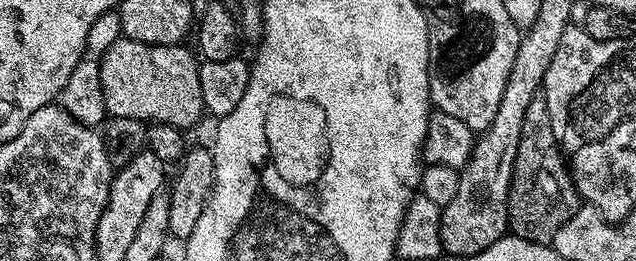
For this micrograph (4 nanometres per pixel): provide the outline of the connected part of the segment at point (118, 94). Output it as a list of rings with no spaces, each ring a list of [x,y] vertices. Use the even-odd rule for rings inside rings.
[[[117,39],[107,53],[101,55],[101,84],[106,112],[112,117],[131,117],[142,123],[166,123],[178,129],[193,127],[206,114],[203,89],[199,89],[199,59],[185,45],[147,45],[143,41]]]

